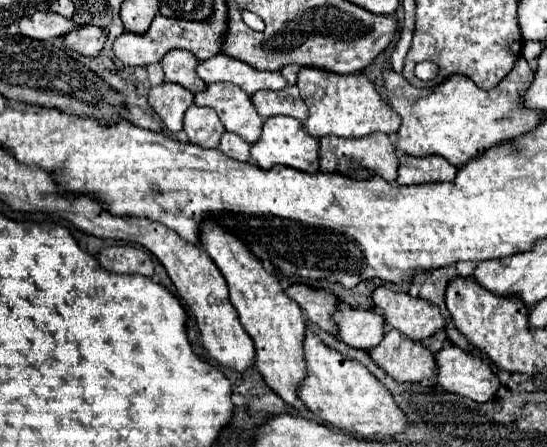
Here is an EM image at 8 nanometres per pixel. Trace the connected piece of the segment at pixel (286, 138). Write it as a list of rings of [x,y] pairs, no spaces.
[[[273,116],[263,124],[261,138],[251,146],[251,156],[257,166],[263,170],[271,170],[273,166],[289,166],[301,172],[319,172],[319,140],[311,138],[303,122],[291,116]]]

